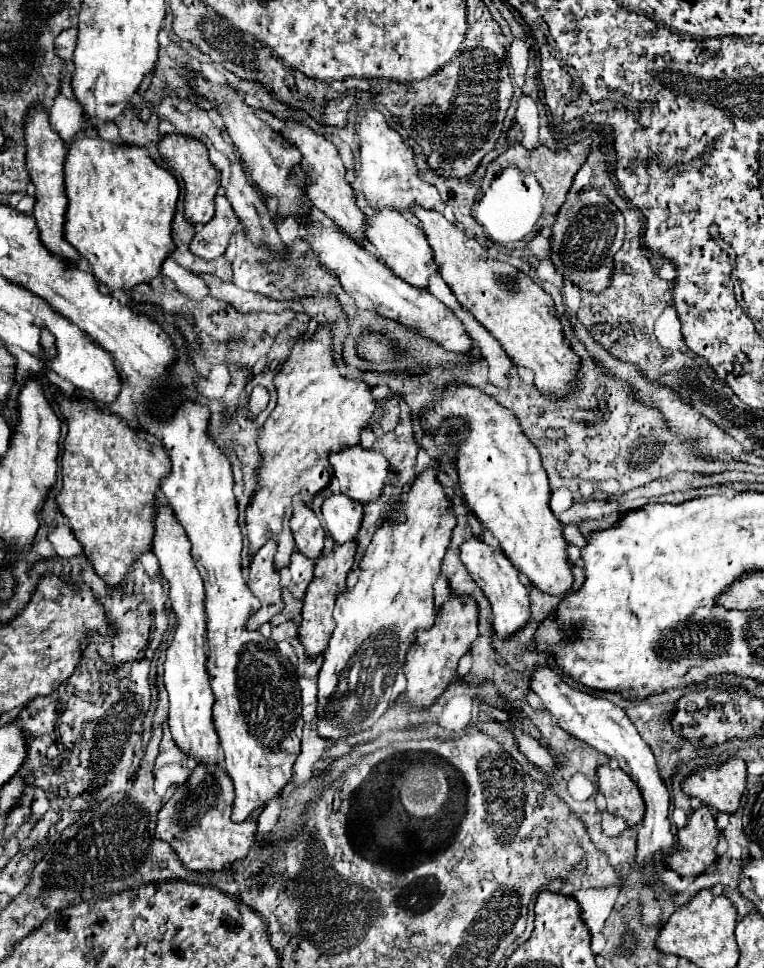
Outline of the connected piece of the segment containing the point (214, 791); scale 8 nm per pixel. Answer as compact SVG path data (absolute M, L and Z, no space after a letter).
M198 765L192 771L192 777L184 785L176 787L172 799L158 813L156 837L172 845L188 871L228 869L236 859L246 857L248 851L254 847L256 821L262 813L262 809L258 809L244 823L232 823L232 799L232 779L222 769L212 775L210 771L206 771L204 765Z

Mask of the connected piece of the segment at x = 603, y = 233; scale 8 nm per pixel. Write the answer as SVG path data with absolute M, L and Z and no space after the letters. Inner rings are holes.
M584 189L568 195L562 205L556 223L552 225L552 263L562 271L564 279L570 279L582 289L600 293L610 285L614 267L614 253L624 241L624 217L614 203L598 189Z

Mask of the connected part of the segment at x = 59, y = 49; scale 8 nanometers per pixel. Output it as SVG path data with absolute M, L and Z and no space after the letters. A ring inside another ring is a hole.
M66 29L56 39L56 55L60 59L64 59L66 63L72 61L72 53L76 49L76 37L78 37L78 31L76 29Z

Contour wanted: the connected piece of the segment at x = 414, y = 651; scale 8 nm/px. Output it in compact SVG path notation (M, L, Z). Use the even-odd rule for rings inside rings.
M450 595L450 599L444 603L442 611L436 617L436 623L428 631L420 631L416 643L408 649L402 671L408 679L404 697L412 709L422 711L436 703L436 699L452 683L460 657L470 651L470 645L476 637L478 637L478 607L474 599L468 595L464 597Z

